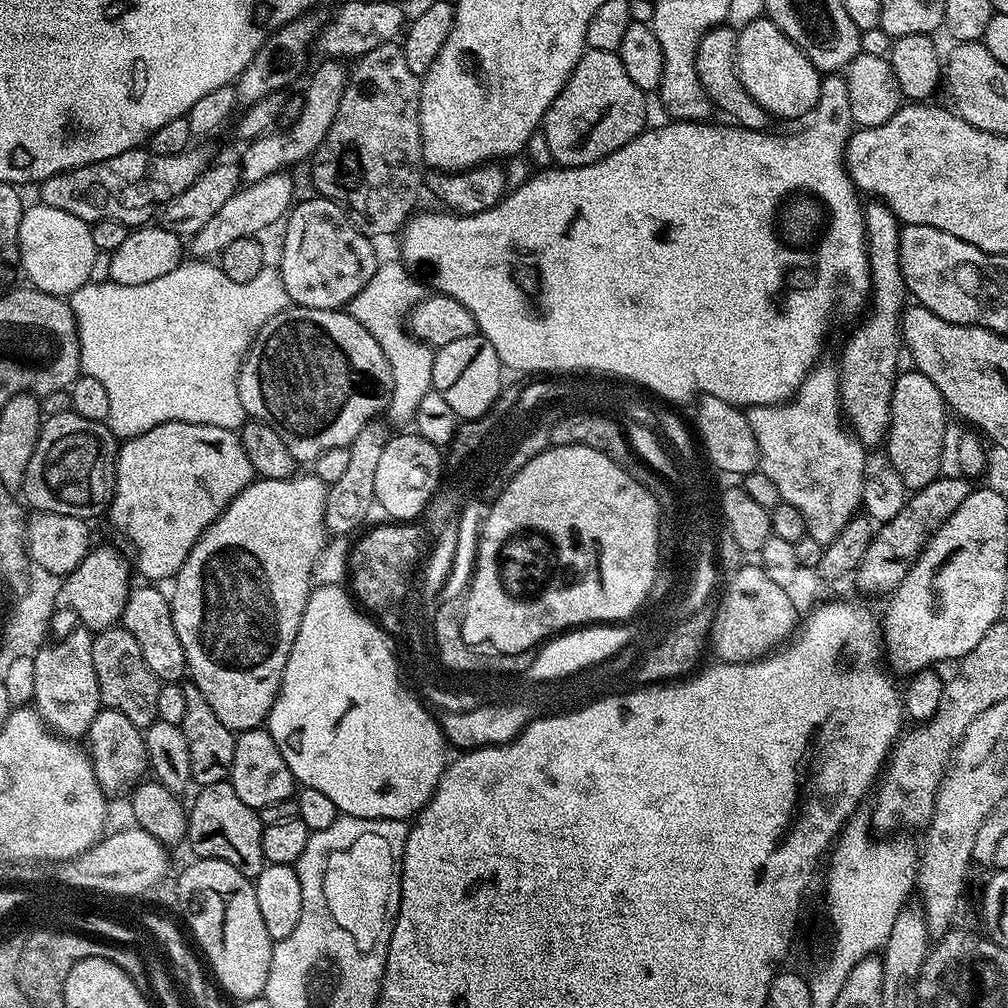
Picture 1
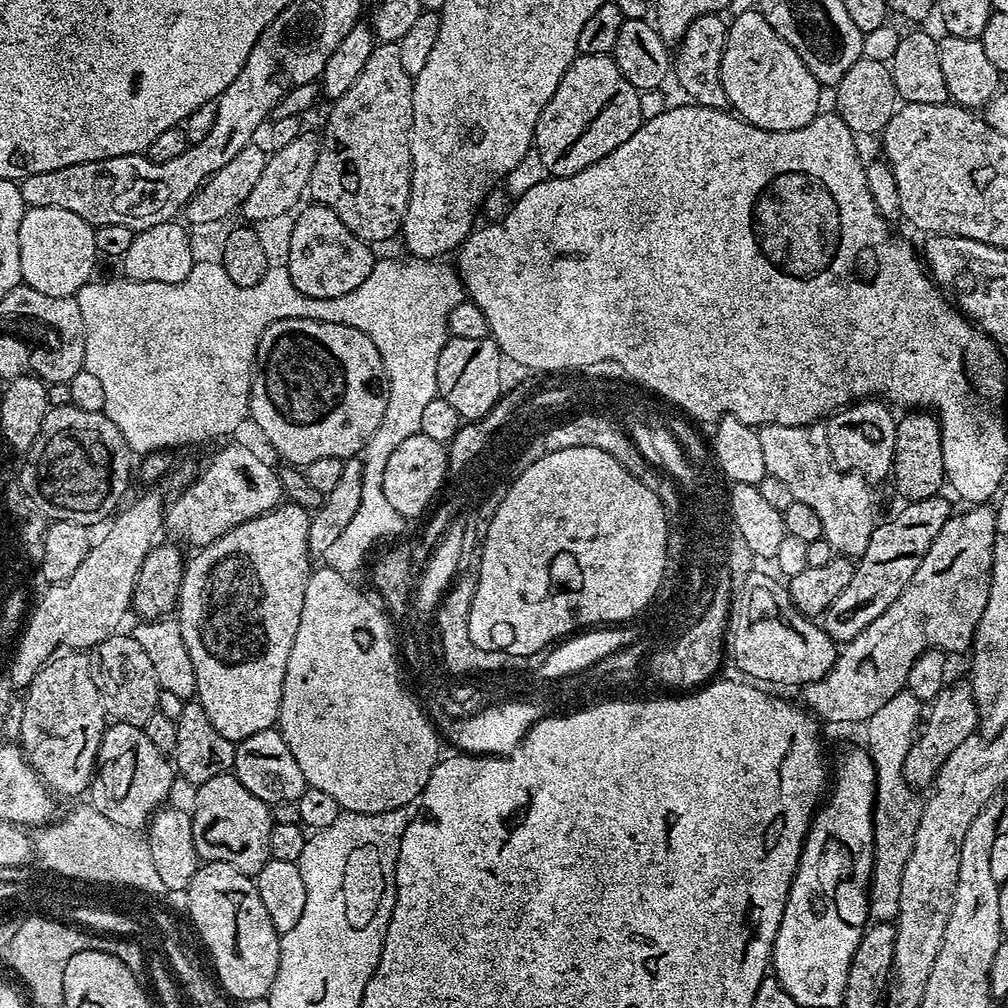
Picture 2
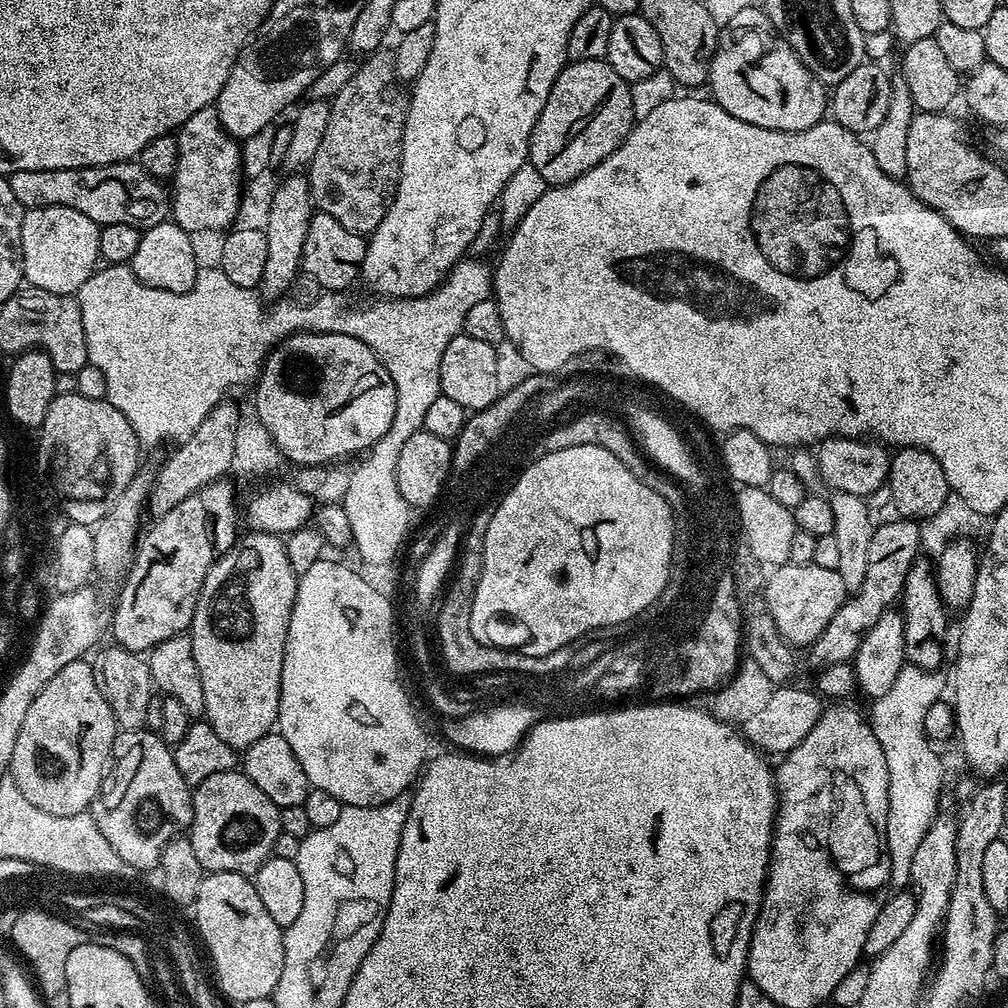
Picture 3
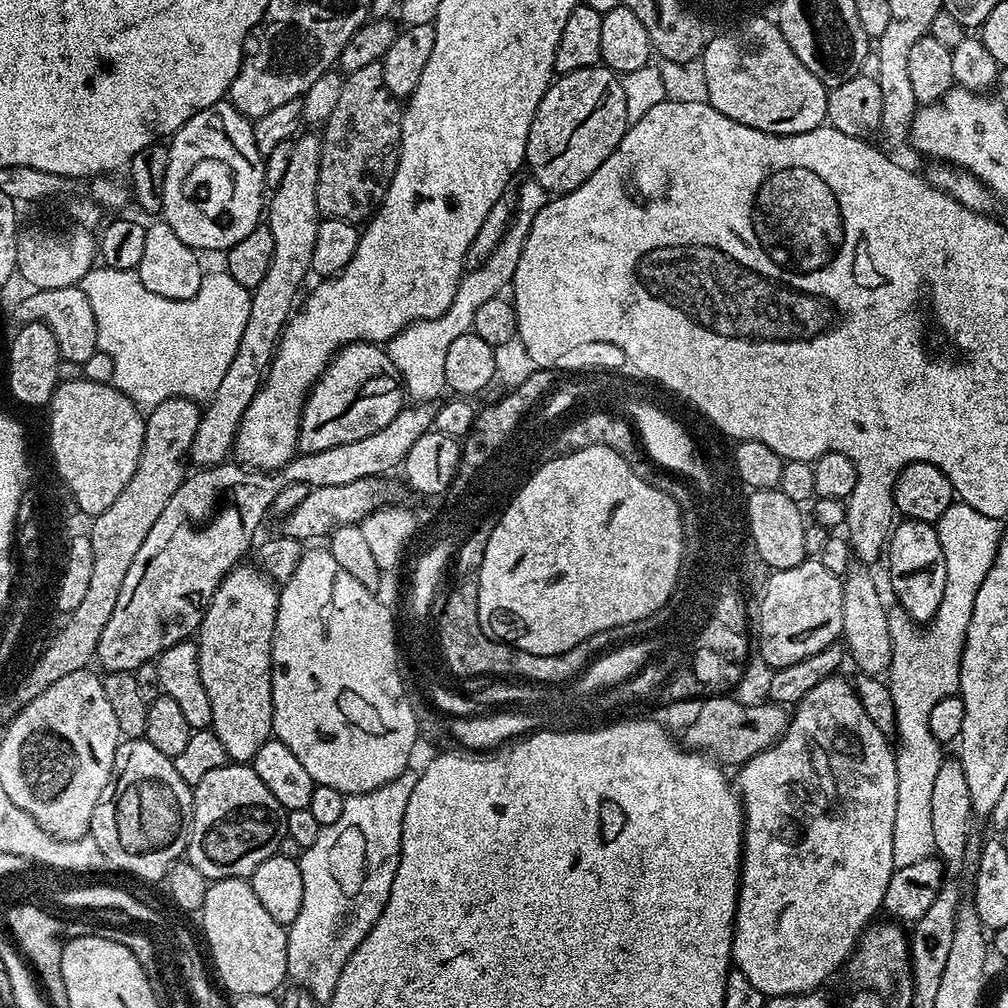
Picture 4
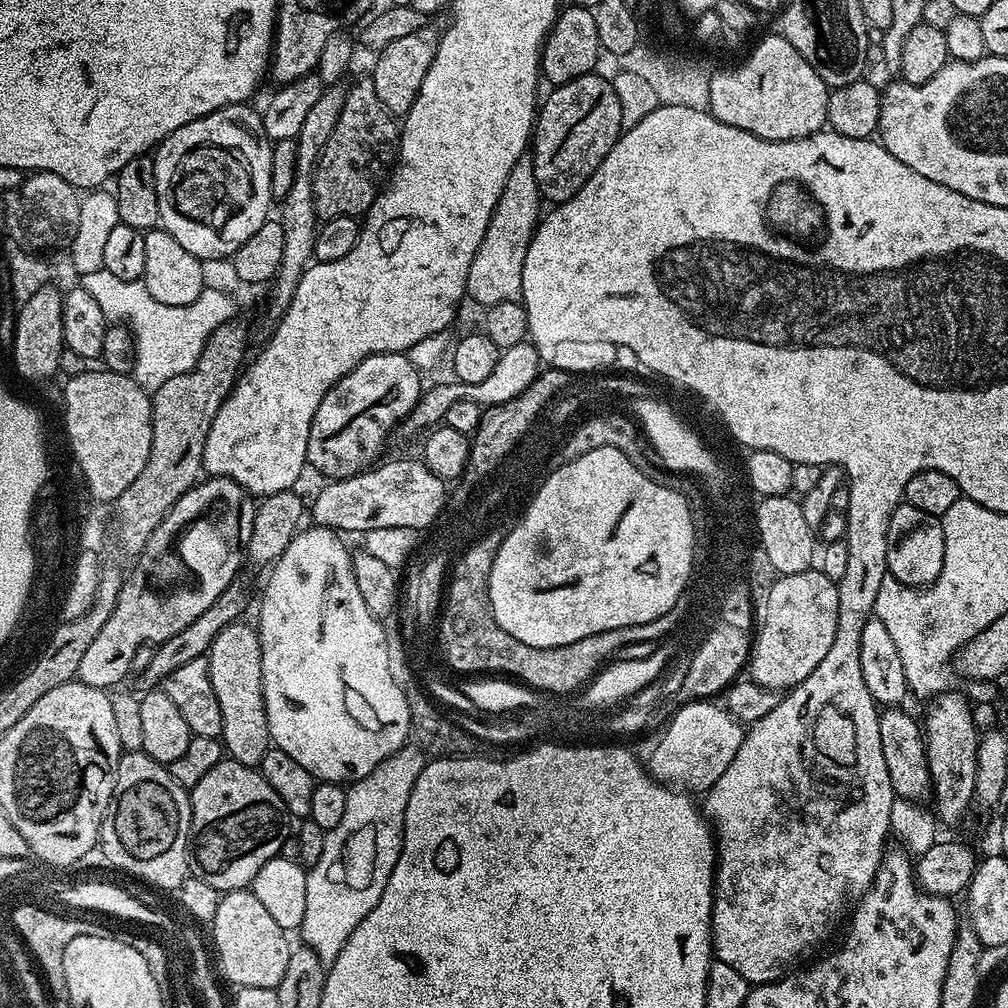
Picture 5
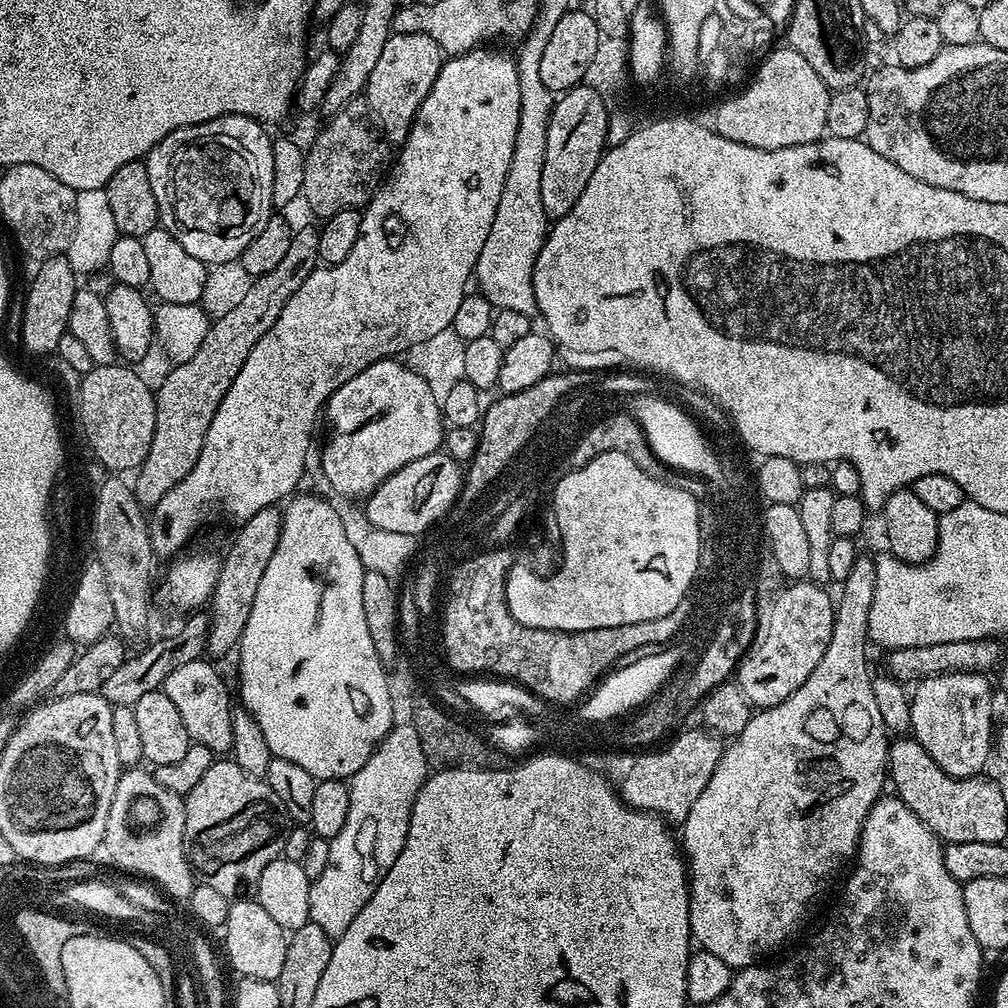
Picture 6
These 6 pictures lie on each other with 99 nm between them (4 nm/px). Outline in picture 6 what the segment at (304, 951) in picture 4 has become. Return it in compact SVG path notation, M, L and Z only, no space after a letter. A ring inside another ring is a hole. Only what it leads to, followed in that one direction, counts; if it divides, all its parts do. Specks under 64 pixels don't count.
M400 722L388 731L374 754L366 758L366 766L350 777L350 814L346 814L346 826L332 837L326 870L310 886L309 921L322 926L327 936L346 934L346 926L370 902L370 894L374 894L386 870L394 866L394 858L402 854L418 790L422 790L429 775L430 765L420 751L416 725Z

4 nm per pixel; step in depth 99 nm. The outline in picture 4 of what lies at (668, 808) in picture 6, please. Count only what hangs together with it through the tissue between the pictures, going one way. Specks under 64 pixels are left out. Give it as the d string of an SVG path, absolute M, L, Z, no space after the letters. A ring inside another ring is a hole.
M728 694L707 697L689 722L683 740L689 749L703 752L724 766L745 764L762 750L772 747L784 735L790 719L789 709L779 704L739 704L732 698Z

